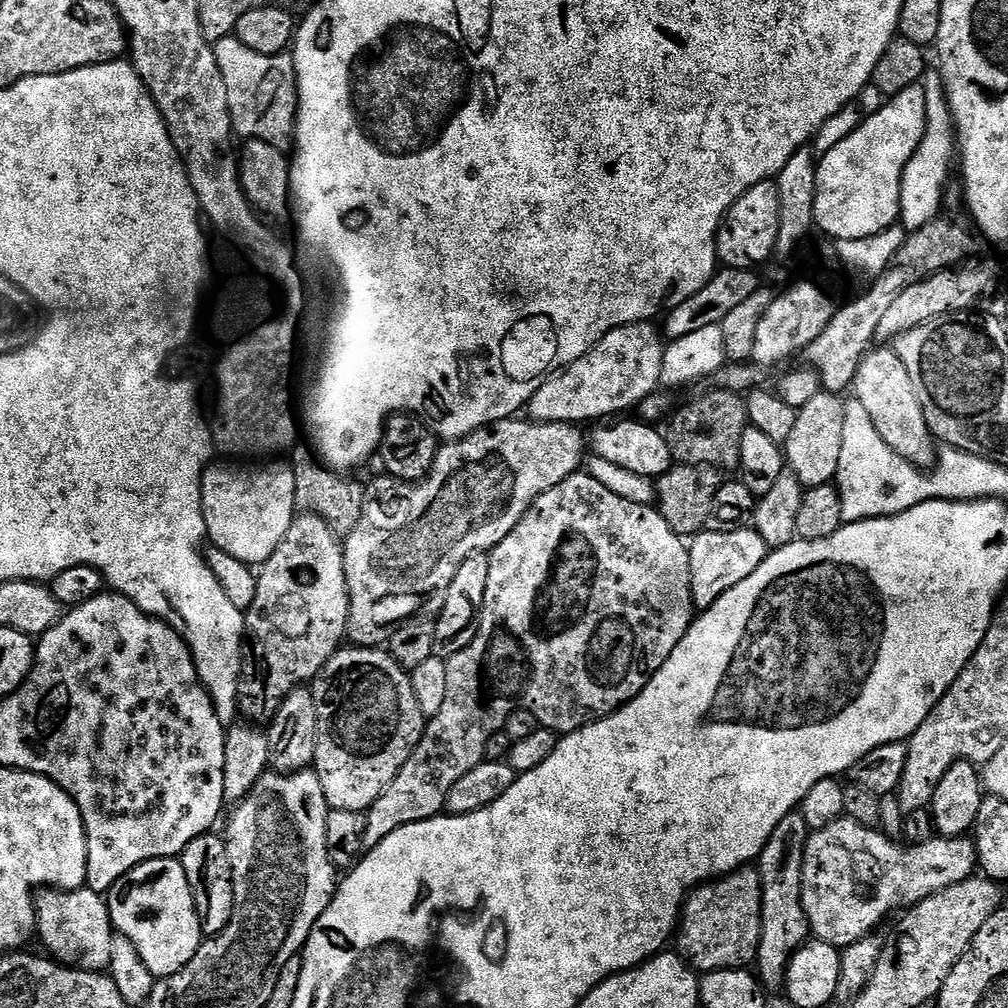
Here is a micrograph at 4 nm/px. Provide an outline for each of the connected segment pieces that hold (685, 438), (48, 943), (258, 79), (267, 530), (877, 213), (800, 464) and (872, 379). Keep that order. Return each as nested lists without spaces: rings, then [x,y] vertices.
[[[723,390],[711,391],[690,401],[673,418],[672,425],[666,428],[673,461],[717,470],[739,469],[742,434],[750,426],[748,405],[743,395]]]
[[[89,888],[69,892],[40,890],[35,893],[36,926],[40,940],[57,961],[83,968],[86,972],[104,972],[110,966],[110,942],[114,935],[107,899]]]
[[[235,35],[227,36],[215,41],[216,61],[222,70],[222,78],[226,82],[228,91],[228,105],[230,114],[234,118],[234,128],[248,140],[261,140],[267,144],[273,144],[275,148],[283,149],[284,143],[293,139],[296,131],[296,105],[297,99],[297,73],[296,62],[291,55],[281,54],[267,56],[250,50],[250,46],[242,46]]]
[[[240,462],[216,463],[209,463],[202,478],[202,510],[207,539],[211,547],[222,549],[226,554],[240,559],[246,565],[263,566],[270,558],[270,554],[278,550],[278,542],[286,538],[292,521],[298,515],[292,469],[287,463],[272,464],[276,462],[265,463],[265,468],[243,468],[240,465],[243,463]]]
[[[915,84],[881,103],[874,115],[864,118],[854,134],[842,138],[834,150],[823,153],[816,166],[816,207],[822,210],[822,220],[824,216],[823,231],[841,241],[870,238],[893,227],[900,214],[900,187],[906,162],[914,158],[914,150],[918,150],[918,142],[922,142],[925,134],[926,94],[920,84]]]
[[[822,390],[797,411],[794,431],[782,447],[787,471],[798,478],[805,490],[833,483],[836,479],[838,458],[842,458],[842,434],[846,427],[845,403],[843,395]]]
[[[891,347],[878,348],[869,351],[860,364],[854,385],[854,399],[862,402],[874,422],[874,430],[878,430],[882,442],[886,442],[894,454],[917,466],[931,465],[934,460],[934,437],[926,426],[926,414],[922,414],[922,402],[918,402],[914,382],[910,382],[910,373],[906,366],[902,366],[902,358],[898,358]]]

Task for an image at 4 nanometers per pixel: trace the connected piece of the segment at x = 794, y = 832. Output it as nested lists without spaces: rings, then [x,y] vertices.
[[[799,810],[786,814],[786,818],[774,826],[774,834],[770,834],[770,842],[766,842],[758,861],[762,890],[762,930],[754,968],[761,985],[768,990],[785,983],[792,955],[810,936],[806,910],[802,906],[802,866],[809,835],[806,818],[802,818]]]

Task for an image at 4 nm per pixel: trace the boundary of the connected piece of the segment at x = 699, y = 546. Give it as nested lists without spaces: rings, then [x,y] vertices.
[[[755,527],[739,528],[733,532],[727,530],[705,530],[699,532],[691,541],[690,574],[692,575],[692,602],[697,609],[703,610],[714,606],[726,590],[738,586],[742,578],[750,578],[759,564],[768,557],[769,546],[762,542]]]

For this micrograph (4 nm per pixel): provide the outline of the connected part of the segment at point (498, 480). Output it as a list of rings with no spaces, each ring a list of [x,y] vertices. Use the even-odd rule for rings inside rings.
[[[528,418],[520,419],[499,420],[466,438],[445,443],[439,449],[432,472],[419,482],[408,483],[384,474],[381,480],[367,485],[362,522],[342,540],[350,598],[347,639],[353,645],[362,648],[383,645],[393,626],[412,619],[423,604],[439,601],[448,593],[458,566],[466,558],[496,548],[522,522],[537,498],[546,494],[546,490],[554,490],[567,476],[581,471],[586,460],[586,436],[577,425],[537,424]]]

